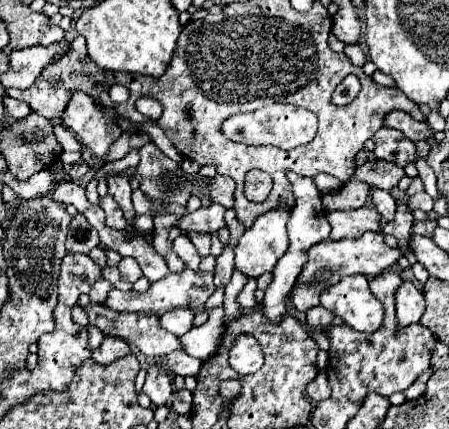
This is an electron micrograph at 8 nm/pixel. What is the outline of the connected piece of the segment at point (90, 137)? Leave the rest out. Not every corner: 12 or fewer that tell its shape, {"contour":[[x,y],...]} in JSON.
{"contour":[[72,92],[62,124],[102,158],[122,136],[104,110],[84,92]]}

